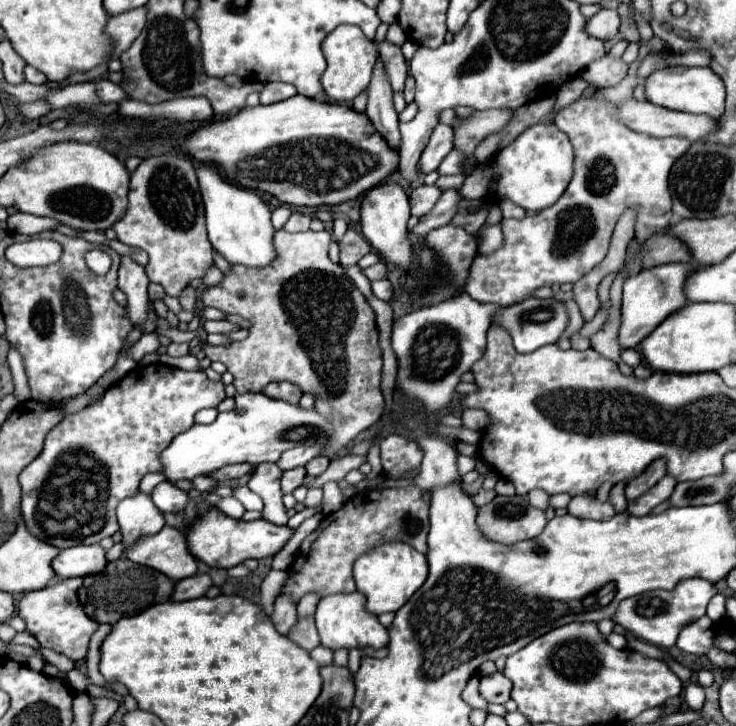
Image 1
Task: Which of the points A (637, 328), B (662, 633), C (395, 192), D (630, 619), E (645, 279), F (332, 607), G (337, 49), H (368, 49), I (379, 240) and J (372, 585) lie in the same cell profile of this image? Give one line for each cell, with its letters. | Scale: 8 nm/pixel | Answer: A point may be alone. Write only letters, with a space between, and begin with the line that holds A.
A E
B D
C I
F
G H
J

